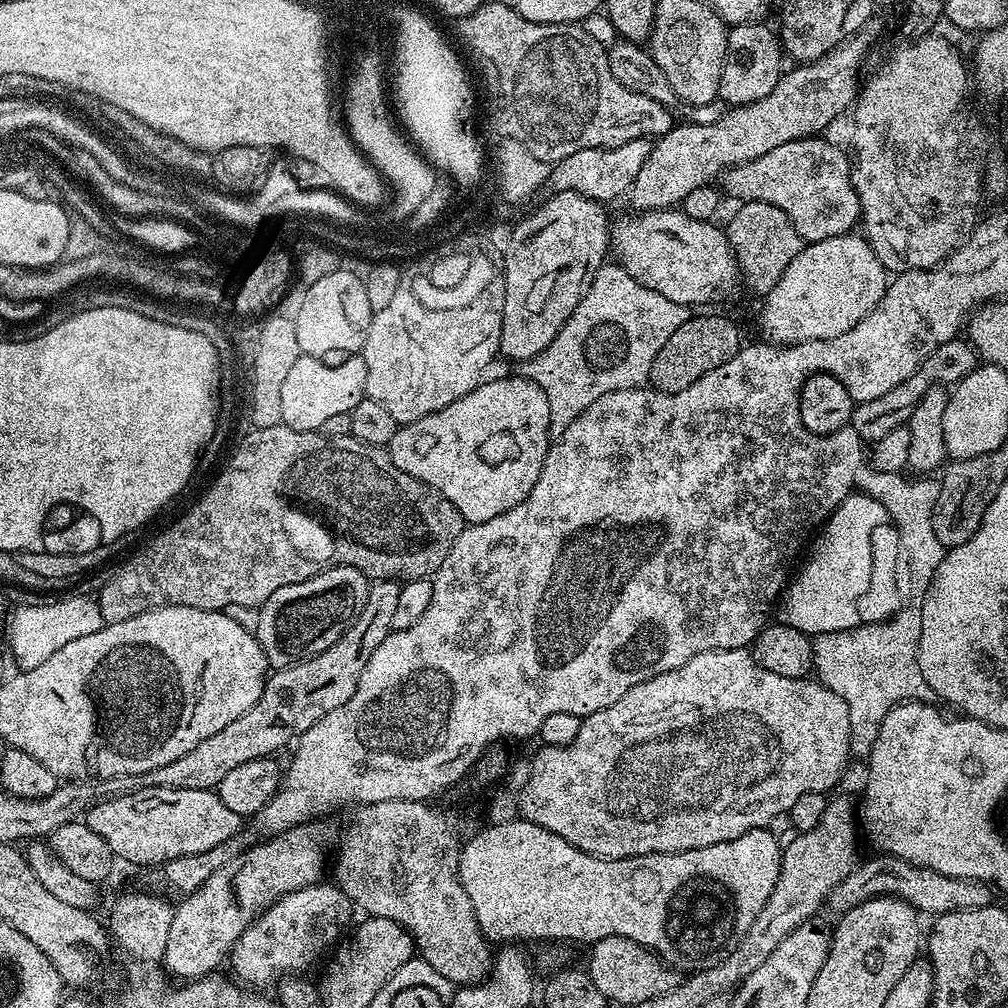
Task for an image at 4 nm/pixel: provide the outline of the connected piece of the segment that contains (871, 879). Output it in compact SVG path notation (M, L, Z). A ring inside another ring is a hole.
M872 854L868 861L857 863L838 886L828 895L827 903L837 908L837 913L843 914L849 908L858 906L862 902L872 900L876 896L896 896L899 900L905 900L912 905L917 913L953 912L966 908L981 908L993 903L994 892L989 885L980 880L963 880L962 878L950 878L946 874L938 874L929 868L919 868L910 862L906 862L897 856Z

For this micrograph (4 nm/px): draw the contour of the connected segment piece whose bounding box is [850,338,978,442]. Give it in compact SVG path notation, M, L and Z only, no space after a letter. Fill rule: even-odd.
M957 338L946 342L942 346L938 346L938 350L934 350L934 354L930 354L930 358L926 358L926 362L922 362L922 366L918 366L918 370L914 370L914 374L910 374L910 378L906 382L894 386L894 390L881 394L879 398L859 401L852 409L850 427L864 442L880 440L887 434L888 429L893 427L892 408L904 408L905 413L912 412L926 394L926 390L937 386L955 386L974 371L977 365L978 353L967 339Z

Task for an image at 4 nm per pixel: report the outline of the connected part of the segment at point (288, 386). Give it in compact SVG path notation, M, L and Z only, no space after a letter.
M301 354L298 358L298 362L294 362L294 366L288 373L287 378L282 386L282 418L280 419L281 424L285 424L290 430L298 430L299 432L315 432L322 426L322 422L326 421L328 417L335 416L337 414L346 414L351 412L354 406L358 406L360 400L365 399L366 396L366 362L364 361L363 355L352 354L344 360L341 364L332 364L336 362L329 362L327 359L321 358L319 356L305 356Z

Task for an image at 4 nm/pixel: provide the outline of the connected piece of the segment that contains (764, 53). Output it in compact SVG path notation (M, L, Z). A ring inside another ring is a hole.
M753 22L750 24L734 24L728 29L728 53L724 59L724 69L720 79L719 99L725 105L753 104L780 81L782 67L780 68L780 56L782 57L782 45L777 33L767 28L767 23Z

